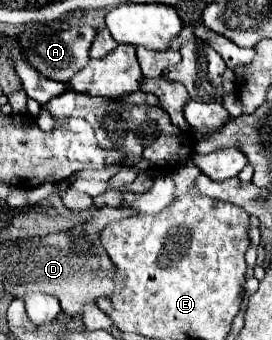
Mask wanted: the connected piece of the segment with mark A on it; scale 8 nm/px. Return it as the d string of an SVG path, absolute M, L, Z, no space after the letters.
M75 25L75 27L65 29L65 31L55 31L51 27L43 27L41 33L33 33L33 31L25 29L17 37L17 45L21 49L21 57L31 67L35 67L43 77L55 79L55 81L67 81L75 71L79 71L81 67L87 65L89 47L93 43L95 33L97 31L93 27L89 27L89 25Z

